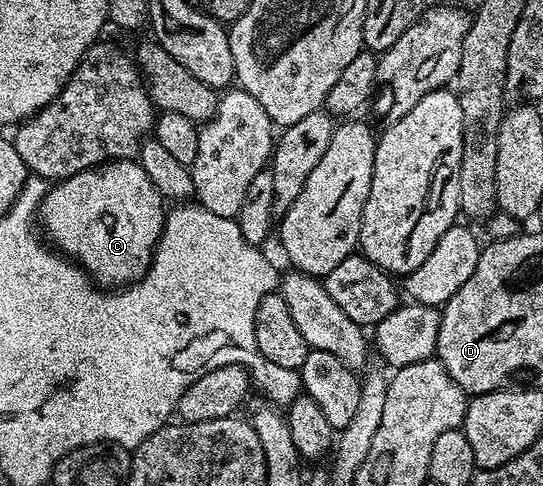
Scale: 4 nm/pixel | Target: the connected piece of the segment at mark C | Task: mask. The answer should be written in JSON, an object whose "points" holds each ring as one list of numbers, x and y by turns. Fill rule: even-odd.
{"points":[[113,159,111,163,100,163,82,173,74,173,68,179,53,182,40,203,38,223,47,242,79,263,101,288,119,289,137,283,148,272,152,255,160,243,165,214,166,200,158,193,154,181,146,177,146,169,142,169,138,161]]}

